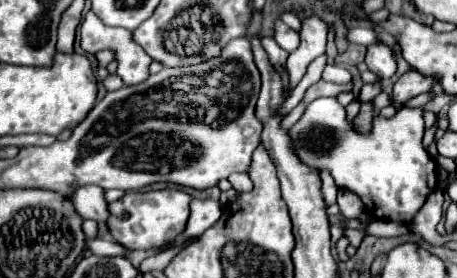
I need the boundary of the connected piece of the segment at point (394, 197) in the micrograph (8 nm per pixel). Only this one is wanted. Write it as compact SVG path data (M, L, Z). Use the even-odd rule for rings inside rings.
M320 97L306 107L306 113L302 115L302 119L290 129L290 137L298 157L304 159L304 163L308 163L310 167L316 167L318 171L322 171L324 167L330 169L336 185L354 191L376 219L410 223L414 215L420 211L420 207L424 205L426 197L434 191L434 187L438 187L438 165L426 153L422 145L422 137L424 137L422 109L404 107L392 119L378 115L374 119L372 133L362 135L362 133L356 133L352 123L346 121L344 107L338 103L336 97Z

